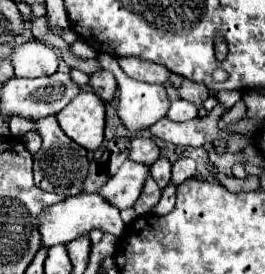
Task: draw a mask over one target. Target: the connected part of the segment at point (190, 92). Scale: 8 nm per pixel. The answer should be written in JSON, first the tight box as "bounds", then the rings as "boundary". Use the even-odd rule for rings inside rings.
{"bounds":[169,74,209,112],"boundary":[[[177,74],[169,76],[169,84],[177,90],[179,98],[195,102],[203,112],[203,100],[209,96],[209,90],[205,88],[205,84],[195,84],[195,82],[191,82],[191,80],[183,78],[183,76],[177,76]]]}

